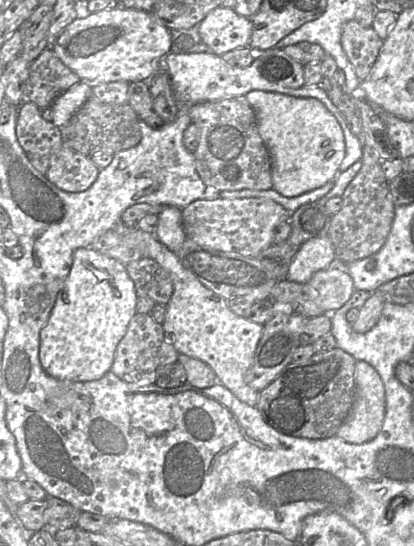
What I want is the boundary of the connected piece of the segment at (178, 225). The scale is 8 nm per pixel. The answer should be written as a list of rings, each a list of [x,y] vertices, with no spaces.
[[[164,206],[158,213],[158,227],[154,235],[168,249],[178,252],[187,238],[183,228],[182,209]]]

